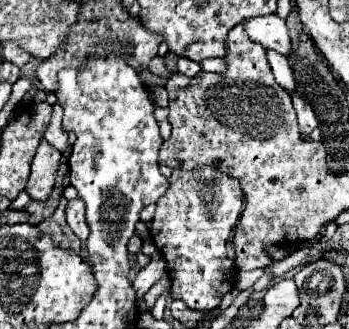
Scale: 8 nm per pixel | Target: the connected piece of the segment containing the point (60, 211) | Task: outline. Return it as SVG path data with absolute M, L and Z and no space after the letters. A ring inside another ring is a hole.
M61 198L61 202L59 202L57 210L53 212L53 216L47 218L47 220L43 220L43 222L39 224L39 230L51 234L53 240L55 240L55 244L59 244L59 246L63 246L63 248L71 248L71 250L75 250L75 252L79 254L81 240L73 234L73 230L71 230L69 224L65 222L65 204L67 204L67 200Z

